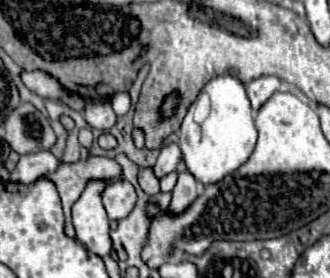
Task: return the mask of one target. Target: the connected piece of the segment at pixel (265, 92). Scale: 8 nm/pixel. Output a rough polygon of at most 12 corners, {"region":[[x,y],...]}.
{"region":[[258,77],[246,85],[252,111],[280,89],[278,77]]}

